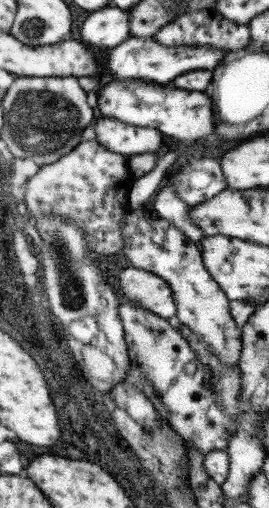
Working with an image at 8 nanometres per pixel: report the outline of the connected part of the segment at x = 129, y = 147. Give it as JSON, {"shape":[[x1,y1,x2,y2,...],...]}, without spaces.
{"shape":[[101,116,93,126,96,139,110,149,123,155,140,155,162,150,162,133,152,127,134,126,116,118]]}

